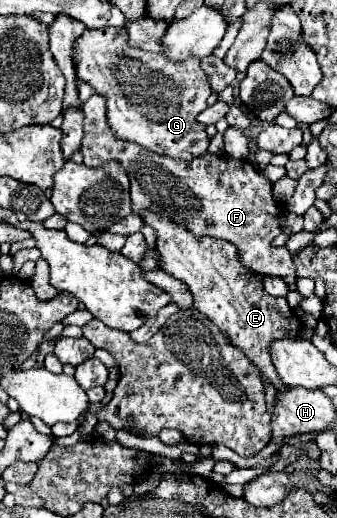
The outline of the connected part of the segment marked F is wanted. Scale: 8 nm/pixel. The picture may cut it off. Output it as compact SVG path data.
M95 93L83 105L83 113L85 135L81 151L89 167L99 167L107 159L119 159L127 175L149 175L131 183L135 215L143 213L143 209L163 209L163 213L171 213L171 221L179 221L179 225L195 233L195 237L209 235L233 243L241 251L241 263L255 273L279 277L295 275L289 249L271 245L273 239L283 233L281 217L285 215L285 205L275 199L273 183L253 163L229 155L213 155L209 151L195 157L191 163L183 163L141 149L135 143L125 143L111 133L105 117L105 99Z

